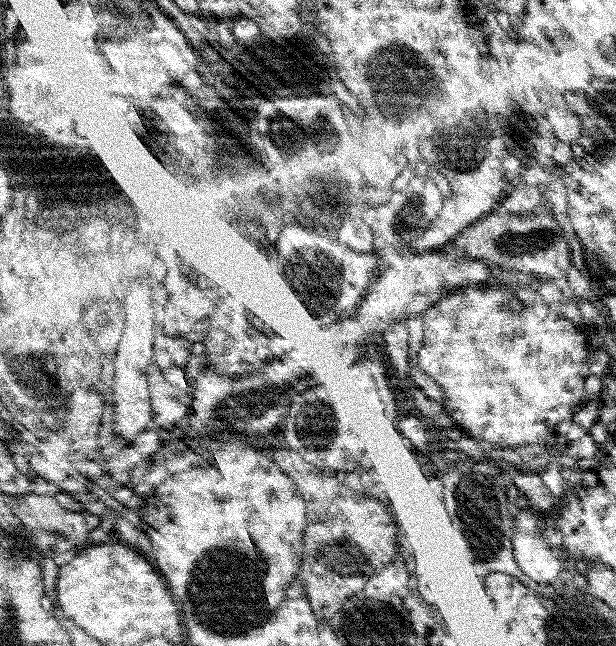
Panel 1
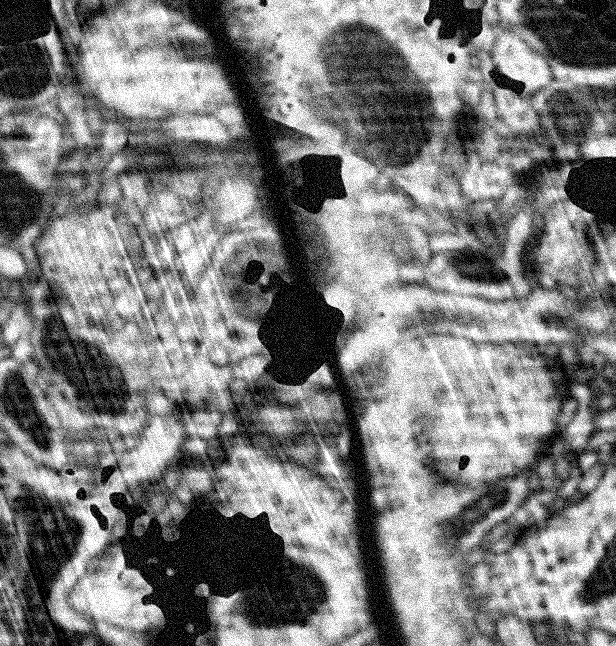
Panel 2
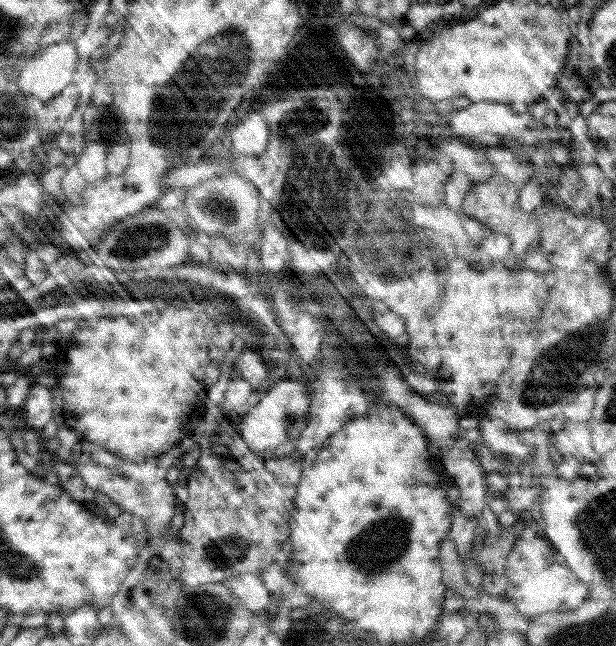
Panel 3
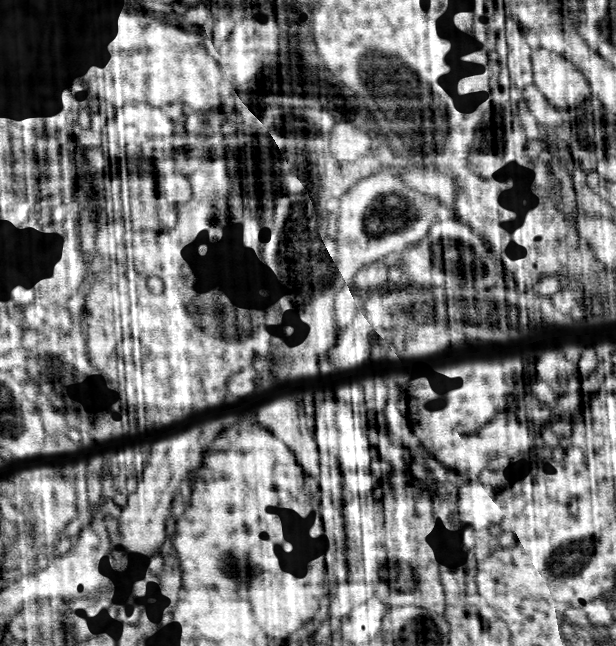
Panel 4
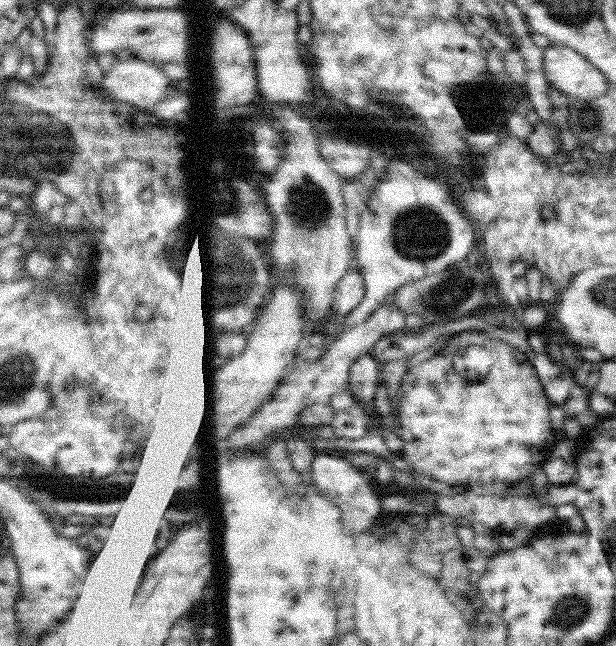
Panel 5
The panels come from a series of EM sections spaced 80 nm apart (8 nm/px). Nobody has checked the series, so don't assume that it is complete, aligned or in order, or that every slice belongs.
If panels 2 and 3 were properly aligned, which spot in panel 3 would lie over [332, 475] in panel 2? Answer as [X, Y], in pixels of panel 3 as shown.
[323, 436]

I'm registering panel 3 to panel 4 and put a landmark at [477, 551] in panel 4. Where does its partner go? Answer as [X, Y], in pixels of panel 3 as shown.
[140, 526]

